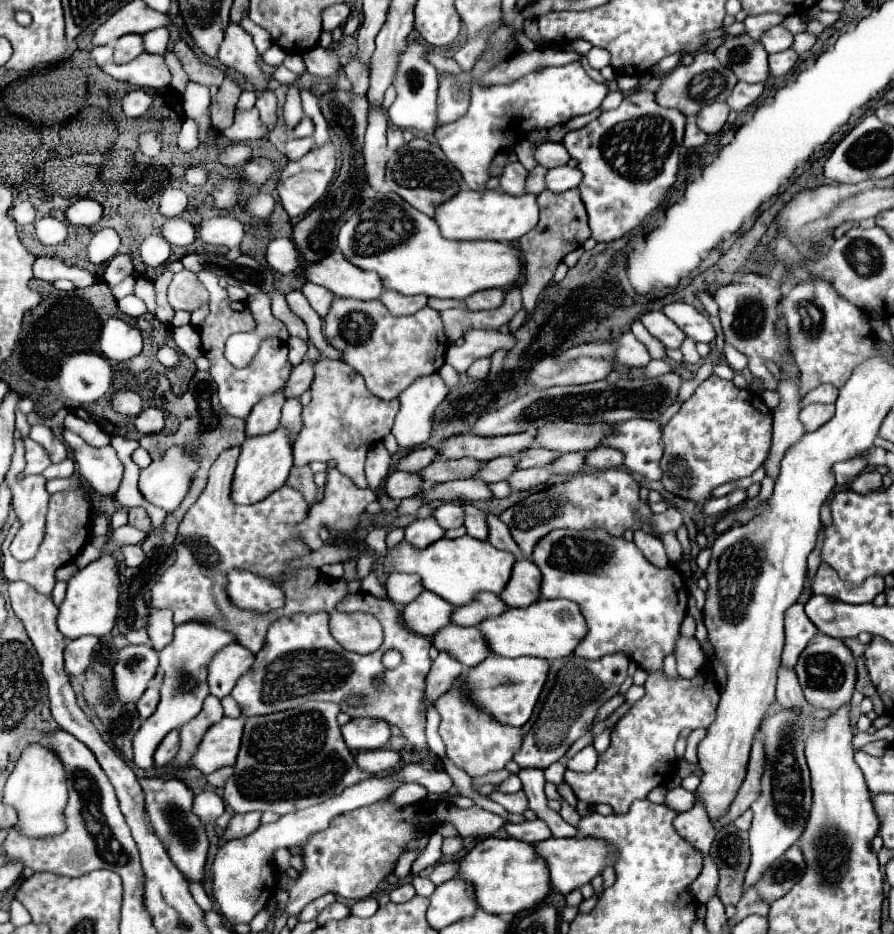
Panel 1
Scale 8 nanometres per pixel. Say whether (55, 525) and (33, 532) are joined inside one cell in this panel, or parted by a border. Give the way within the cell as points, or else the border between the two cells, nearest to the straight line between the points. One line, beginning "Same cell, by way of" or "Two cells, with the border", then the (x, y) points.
Two cells, with the border (16, 534), (9, 547), (11, 554), (20, 561), (34, 558), (45, 536), (47, 511), (49, 510), (51, 495)

